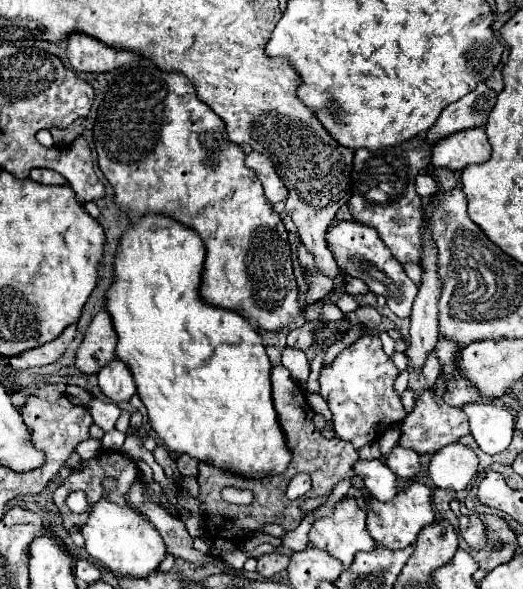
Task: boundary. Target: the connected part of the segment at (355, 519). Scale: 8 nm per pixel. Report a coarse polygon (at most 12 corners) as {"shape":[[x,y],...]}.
{"shape":[[343,497],[315,520],[309,542],[345,567],[377,545],[363,509]]}

